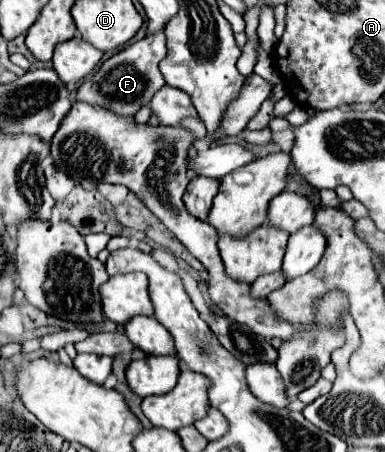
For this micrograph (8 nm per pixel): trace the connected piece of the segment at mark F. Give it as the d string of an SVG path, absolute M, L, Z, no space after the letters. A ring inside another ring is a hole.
M163 29L155 35L147 35L145 39L127 45L123 51L109 57L77 91L79 101L87 101L93 105L109 107L119 115L135 115L151 97L165 85L165 79L159 71L159 61L167 55L165 33Z

